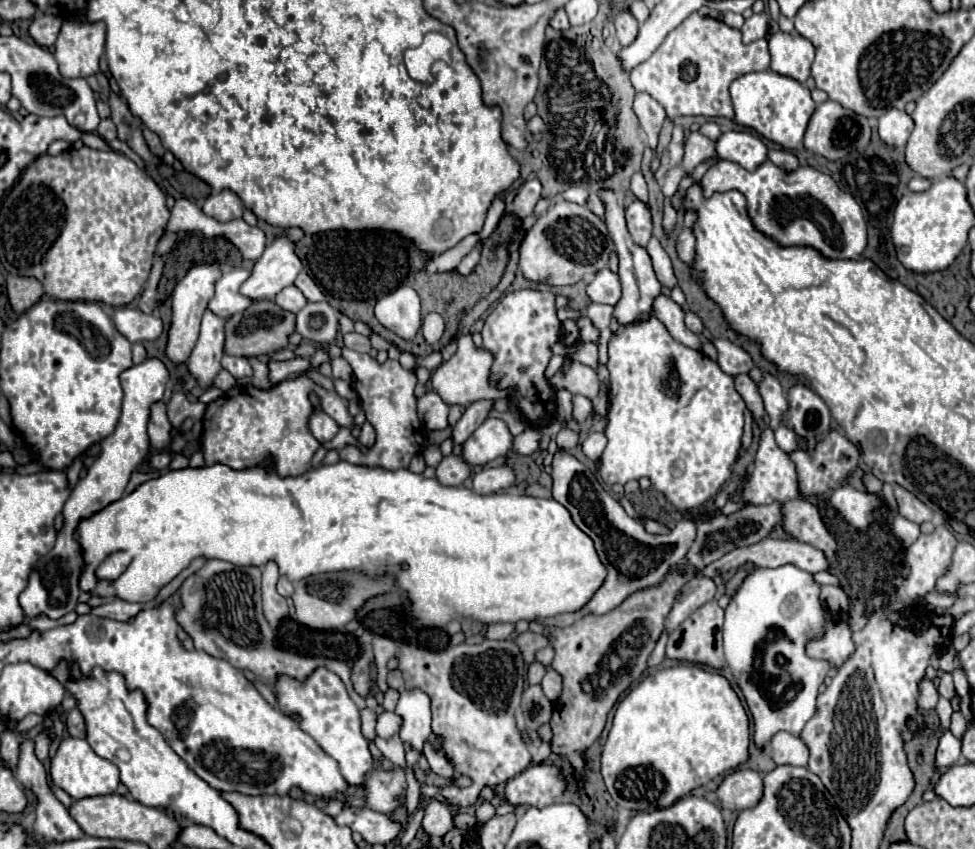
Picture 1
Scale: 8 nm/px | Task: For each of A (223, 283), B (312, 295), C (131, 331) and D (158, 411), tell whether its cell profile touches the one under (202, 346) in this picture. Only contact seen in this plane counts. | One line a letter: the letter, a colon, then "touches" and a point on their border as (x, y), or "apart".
A: touches (215, 314)
B: apart
C: apart
D: apart

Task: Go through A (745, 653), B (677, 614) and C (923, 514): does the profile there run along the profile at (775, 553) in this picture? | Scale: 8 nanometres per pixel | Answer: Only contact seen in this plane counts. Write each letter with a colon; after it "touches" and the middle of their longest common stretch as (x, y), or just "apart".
A: touches (785, 565)
B: touches (706, 575)
C: apart

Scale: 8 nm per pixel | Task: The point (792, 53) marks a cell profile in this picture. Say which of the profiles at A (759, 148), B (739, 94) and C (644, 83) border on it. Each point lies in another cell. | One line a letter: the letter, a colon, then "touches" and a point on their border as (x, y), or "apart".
A: apart
B: touches (787, 75)
C: touches (769, 52)

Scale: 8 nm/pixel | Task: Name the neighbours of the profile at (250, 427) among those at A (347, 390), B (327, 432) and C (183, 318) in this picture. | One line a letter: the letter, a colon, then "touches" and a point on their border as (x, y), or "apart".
A: touches (340, 395)
B: touches (309, 423)
C: apart

